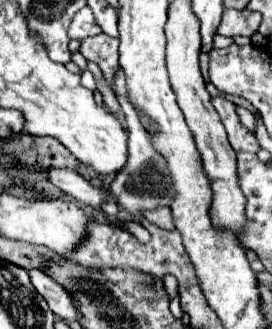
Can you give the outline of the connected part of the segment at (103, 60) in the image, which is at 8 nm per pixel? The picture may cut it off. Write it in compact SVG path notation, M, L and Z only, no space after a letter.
M97 34L97 36L89 36L89 38L83 38L81 40L81 46L79 46L79 52L91 60L91 62L97 62L105 80L109 82L109 86L113 88L113 80L115 80L115 74L119 70L119 40L117 38L111 38L107 34Z

